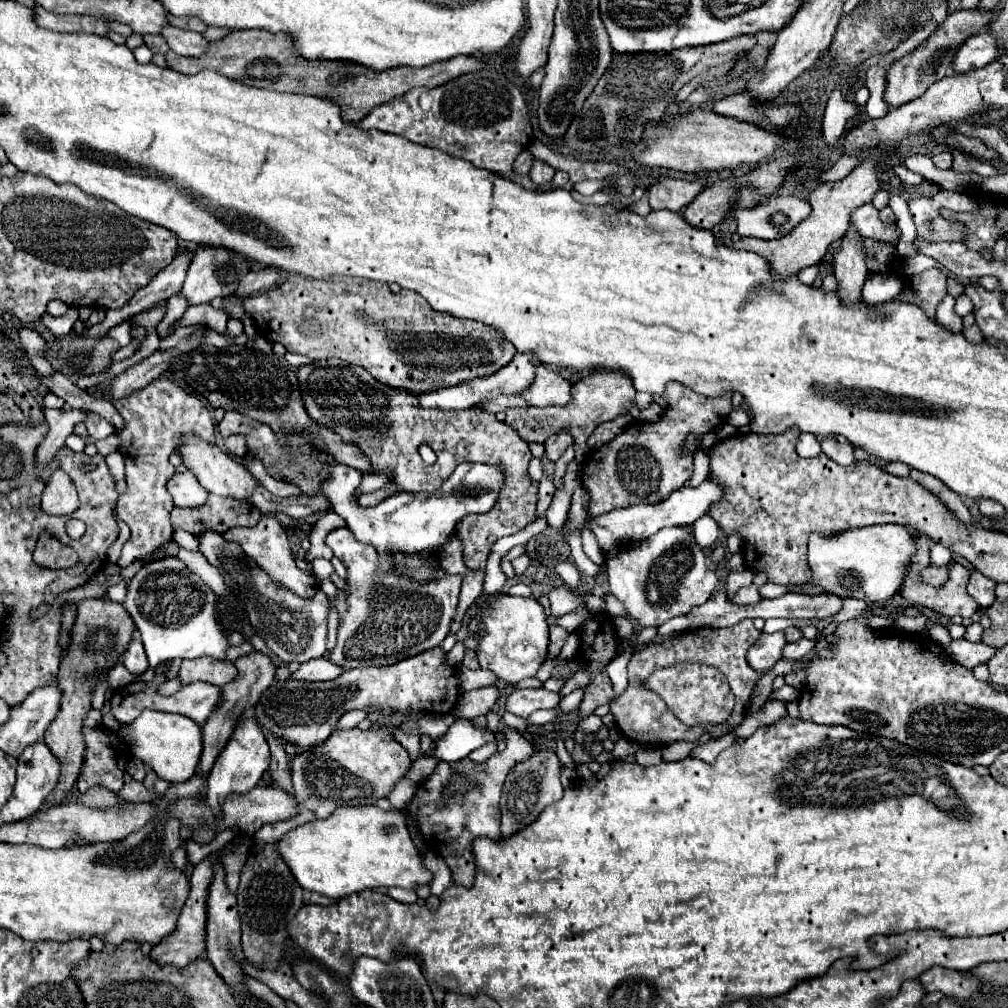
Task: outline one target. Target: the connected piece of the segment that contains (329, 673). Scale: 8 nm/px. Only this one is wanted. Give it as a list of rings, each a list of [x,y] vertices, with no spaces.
[[[315,658],[309,662],[303,662],[299,670],[293,674],[297,680],[311,680],[311,682],[321,682],[321,680],[333,680],[343,672],[341,666],[331,664],[327,658]]]

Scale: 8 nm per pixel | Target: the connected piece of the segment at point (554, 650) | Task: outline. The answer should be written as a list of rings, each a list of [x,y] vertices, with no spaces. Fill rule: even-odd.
[[[551,626],[549,634],[551,634],[551,648],[549,648],[549,656],[547,658],[555,658],[561,652],[561,648],[563,648],[563,644],[569,638],[571,632],[561,628],[561,626]]]

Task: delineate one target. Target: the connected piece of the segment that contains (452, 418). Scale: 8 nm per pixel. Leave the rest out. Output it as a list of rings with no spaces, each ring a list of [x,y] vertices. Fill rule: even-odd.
[[[331,360],[311,362],[297,368],[297,380],[299,380],[299,392],[303,398],[303,406],[313,422],[319,426],[329,428],[331,432],[339,434],[341,440],[355,444],[371,462],[373,474],[387,474],[391,482],[401,492],[437,492],[441,484],[451,476],[457,464],[461,462],[483,462],[501,468],[503,474],[503,486],[499,490],[495,506],[485,514],[469,514],[455,526],[455,536],[461,540],[463,546],[463,564],[469,570],[485,570],[485,562],[491,554],[491,546],[509,534],[521,532],[527,524],[531,524],[537,518],[537,484],[531,480],[527,472],[527,464],[531,460],[529,446],[507,426],[505,422],[499,422],[495,414],[483,410],[483,408],[469,408],[469,410],[453,410],[445,412],[439,408],[421,408],[419,406],[419,394],[407,392],[403,388],[391,388],[381,382],[377,382],[365,368],[353,366],[353,364],[341,364],[331,366]],[[427,444],[437,454],[437,462],[427,466],[419,456],[419,446]]]

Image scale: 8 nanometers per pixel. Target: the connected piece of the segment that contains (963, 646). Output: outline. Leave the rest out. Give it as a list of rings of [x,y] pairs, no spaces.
[[[953,640],[951,648],[949,648],[951,658],[969,670],[973,670],[979,664],[985,664],[991,656],[995,656],[995,652],[997,652],[995,646],[987,646],[983,642],[973,644],[967,640]]]

